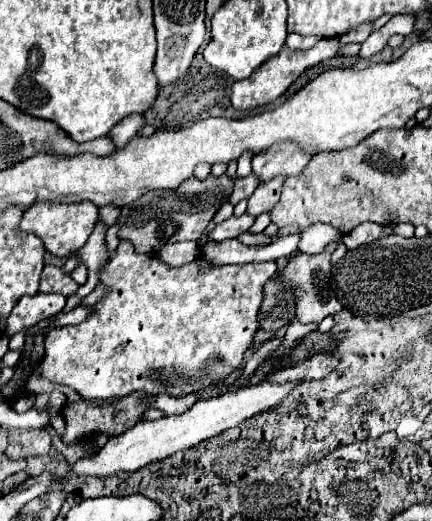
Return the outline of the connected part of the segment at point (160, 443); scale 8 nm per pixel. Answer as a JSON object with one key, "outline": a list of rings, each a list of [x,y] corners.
{"outline":[[[287,382],[287,384],[257,384],[257,386],[243,386],[239,390],[229,390],[221,396],[215,398],[207,398],[207,400],[199,400],[193,408],[189,408],[187,412],[179,414],[179,416],[165,416],[153,422],[137,422],[135,426],[131,426],[129,430],[125,430],[123,434],[111,438],[97,454],[89,456],[89,458],[79,458],[75,464],[69,466],[69,474],[71,476],[95,476],[95,478],[107,478],[107,476],[115,476],[117,472],[135,472],[151,462],[169,458],[171,454],[179,452],[179,450],[189,450],[193,446],[197,446],[199,442],[221,434],[227,428],[233,428],[237,424],[241,424],[243,420],[275,406],[297,382]]]}

